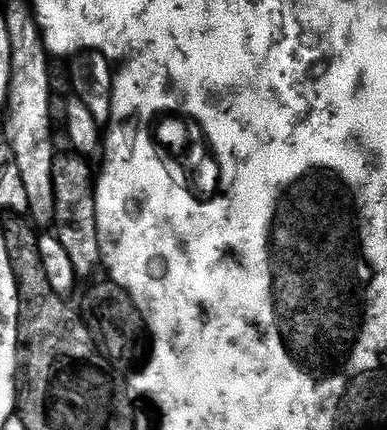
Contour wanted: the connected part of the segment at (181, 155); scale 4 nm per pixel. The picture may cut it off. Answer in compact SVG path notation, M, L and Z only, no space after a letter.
M152 107L152 115L148 115L148 123L144 123L144 131L148 131L148 147L152 147L152 155L156 159L164 159L164 171L168 171L168 179L188 195L188 199L196 199L196 203L216 203L216 199L224 199L224 163L220 159L212 159L212 143L204 143L204 135L188 135L188 127L156 127L156 119L188 119L188 111L184 107Z

